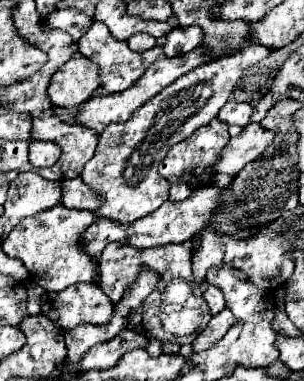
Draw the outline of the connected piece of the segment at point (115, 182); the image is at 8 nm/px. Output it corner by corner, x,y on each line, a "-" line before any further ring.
250,45
230,57
210,61
162,89
156,97
138,107
130,121
110,123
98,137
96,153
82,171
82,181
106,199
106,205
96,213
96,217
132,223
158,209
168,199
170,189
168,181
158,173
158,163
166,157
168,149
178,141
188,139
198,127
210,123
228,101
238,83
238,75
242,75
244,69
262,63
270,55
272,51
268,47

